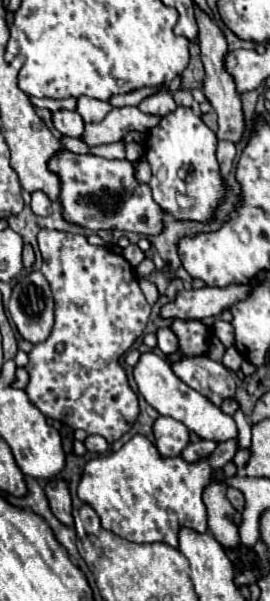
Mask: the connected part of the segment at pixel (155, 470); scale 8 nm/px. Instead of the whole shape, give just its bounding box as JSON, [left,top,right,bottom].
[78,435,238,547]

